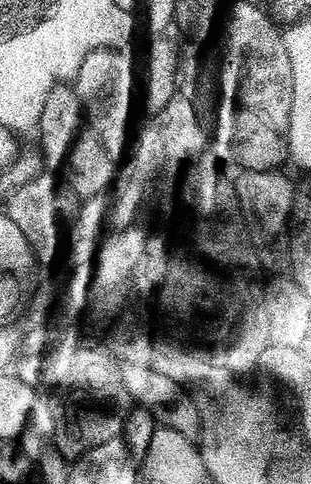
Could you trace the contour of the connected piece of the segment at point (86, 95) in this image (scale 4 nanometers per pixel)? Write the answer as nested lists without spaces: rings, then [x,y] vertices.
[[[104,47],[89,52],[84,58],[84,62],[80,62],[73,73],[72,87],[84,109],[84,120],[89,131],[98,135],[99,142],[102,143],[110,157],[118,158],[118,155],[125,150],[126,139],[130,136],[130,111],[134,108],[134,68],[130,65],[128,57],[110,51],[114,50]]]

